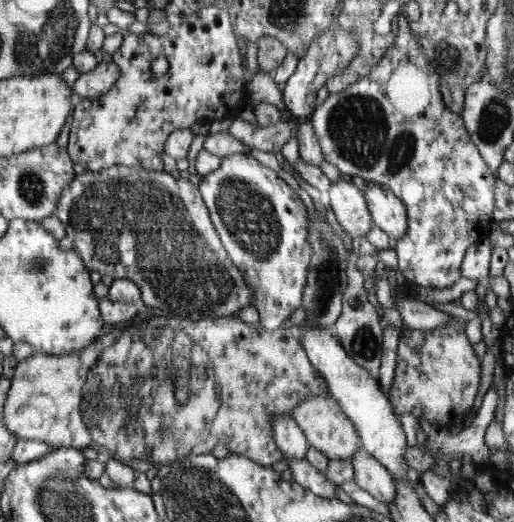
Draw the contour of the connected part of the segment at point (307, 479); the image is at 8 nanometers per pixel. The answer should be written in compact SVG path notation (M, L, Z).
M286 457L283 459L287 462L294 481L303 484L305 488L315 492L320 497L336 498L337 484L328 480L324 472L320 472L306 460L290 460Z

